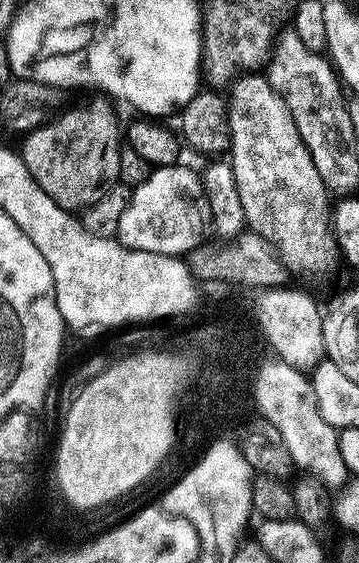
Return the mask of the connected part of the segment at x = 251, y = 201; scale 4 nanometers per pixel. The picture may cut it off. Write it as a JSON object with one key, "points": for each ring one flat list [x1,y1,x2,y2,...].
{"points":[[262,75,239,76,229,89,226,101,226,124,230,127,228,160,244,207,246,225,258,233,266,232,265,240,273,245,274,252,291,274,328,272,340,261,338,244,330,228,332,201,320,179,320,171,316,171,316,163,312,163,308,147,304,147,304,139,300,139,300,131,296,131,296,123,292,123,288,107,284,107,284,99,276,95]]}

